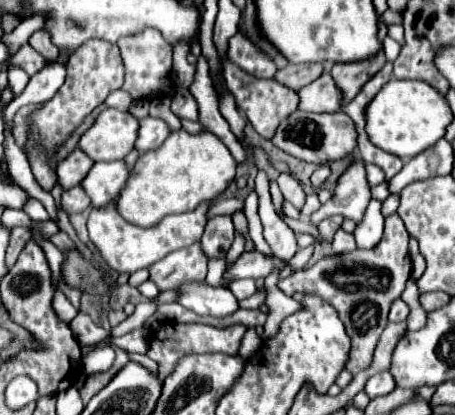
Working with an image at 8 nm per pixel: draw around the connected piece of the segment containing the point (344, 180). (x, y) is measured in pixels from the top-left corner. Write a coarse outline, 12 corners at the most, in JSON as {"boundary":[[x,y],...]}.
{"boundary":[[365,161],[353,163],[337,179],[313,225],[331,215],[359,223],[371,199]]}

